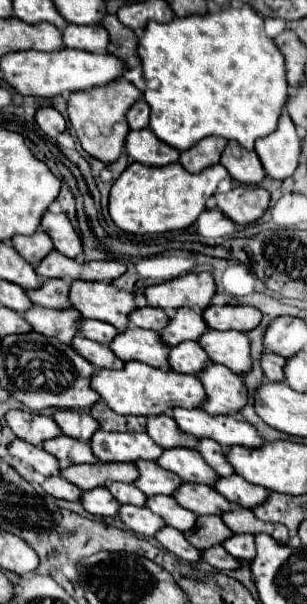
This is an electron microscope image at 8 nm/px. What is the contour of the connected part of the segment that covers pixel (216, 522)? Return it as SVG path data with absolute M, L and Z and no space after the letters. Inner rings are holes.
M207 515L203 517L203 527L197 527L195 531L185 533L185 537L189 539L189 543L193 543L197 549L205 551L213 545L221 545L223 539L233 537L233 533L229 531L229 527L225 527L225 523L221 521L221 517L217 515Z

